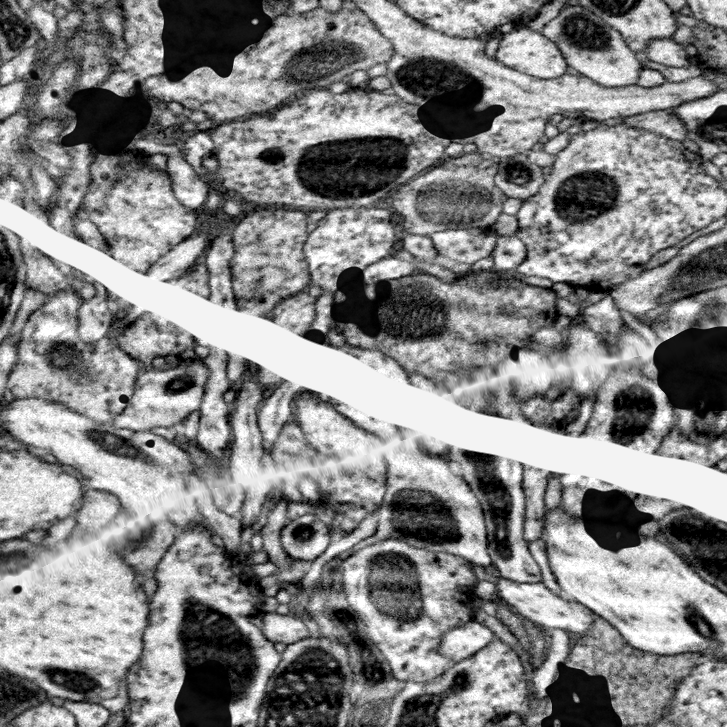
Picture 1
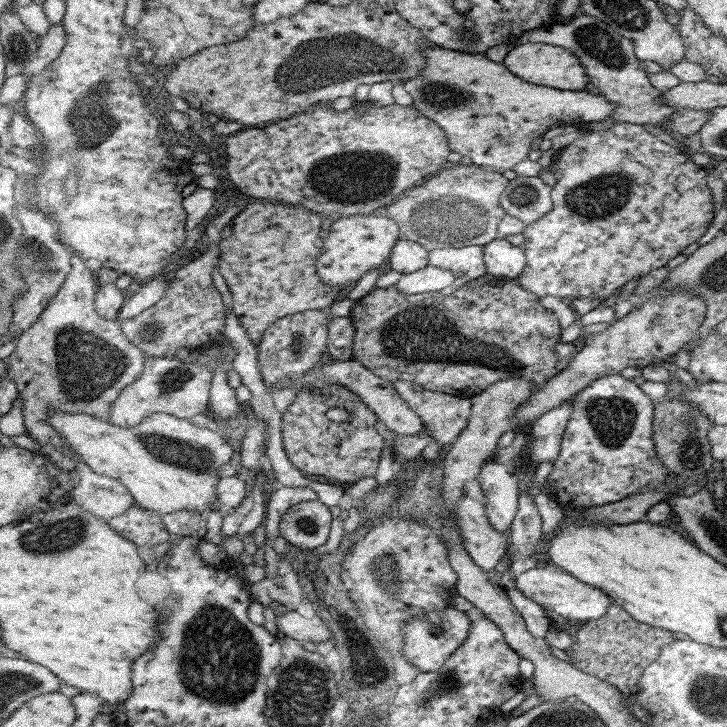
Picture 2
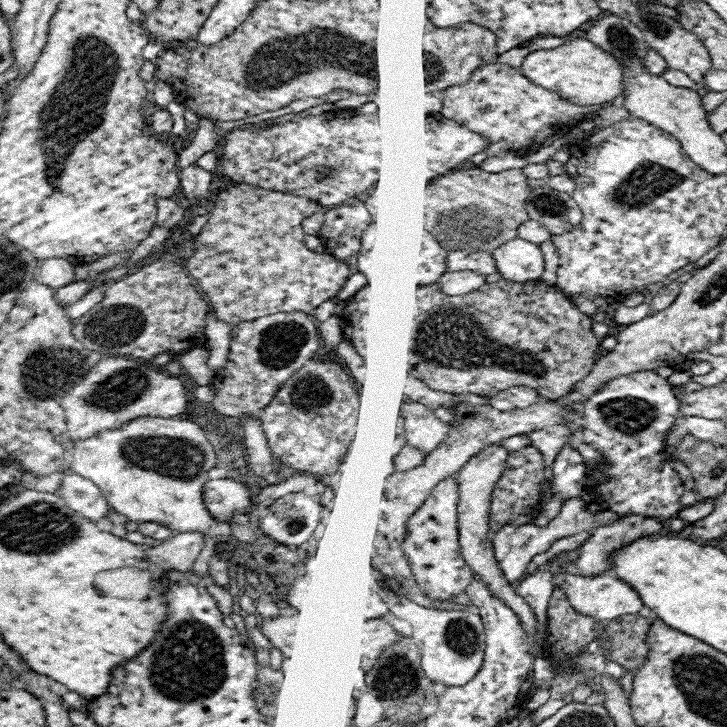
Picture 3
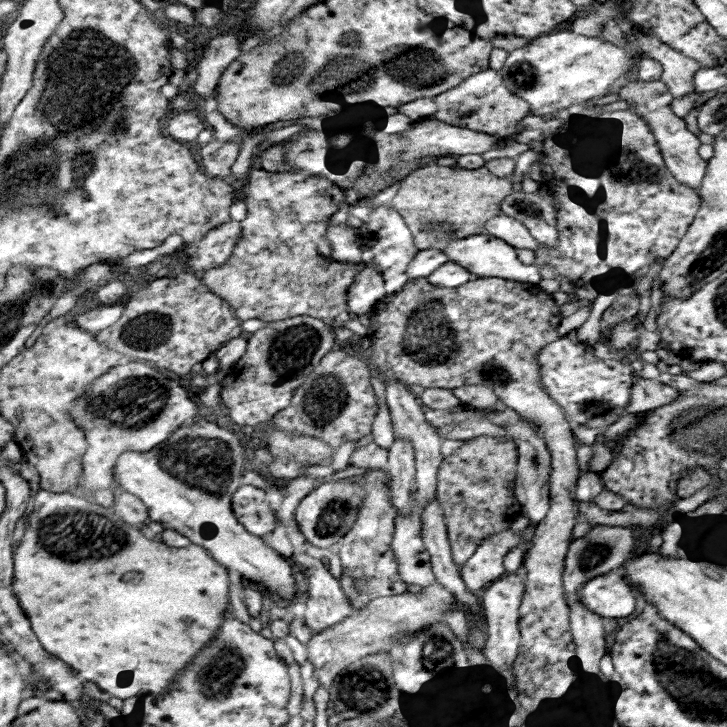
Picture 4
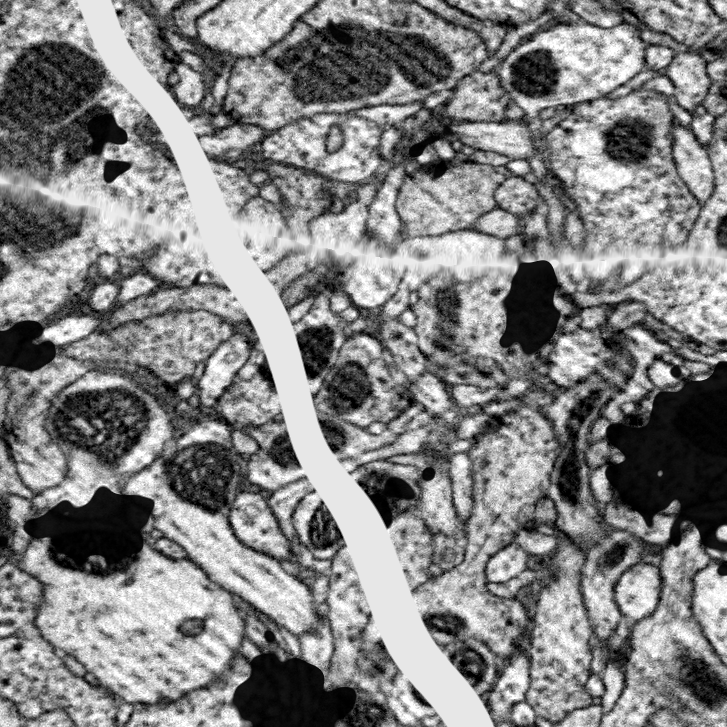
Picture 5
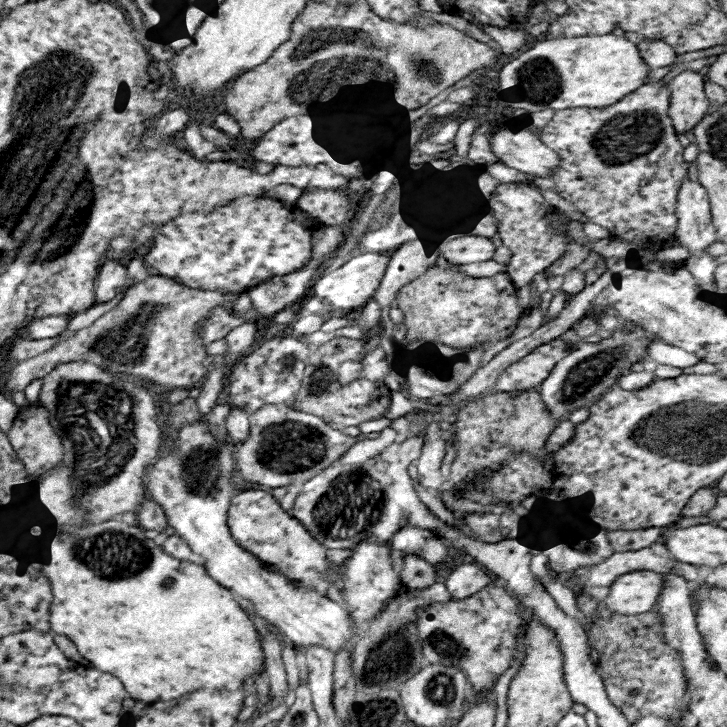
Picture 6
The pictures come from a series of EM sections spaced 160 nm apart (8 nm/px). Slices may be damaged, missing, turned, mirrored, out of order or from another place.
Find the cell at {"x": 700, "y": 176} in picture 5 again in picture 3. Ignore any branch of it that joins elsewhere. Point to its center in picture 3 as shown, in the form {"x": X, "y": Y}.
{"x": 677, "y": 111}

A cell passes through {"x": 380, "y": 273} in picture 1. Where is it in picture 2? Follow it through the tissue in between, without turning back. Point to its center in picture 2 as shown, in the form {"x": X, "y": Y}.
{"x": 428, "y": 280}

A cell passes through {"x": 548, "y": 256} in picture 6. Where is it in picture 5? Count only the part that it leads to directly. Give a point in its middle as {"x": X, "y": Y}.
{"x": 515, "y": 195}

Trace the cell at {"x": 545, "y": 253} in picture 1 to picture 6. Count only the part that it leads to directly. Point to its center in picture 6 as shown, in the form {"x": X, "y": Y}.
{"x": 621, "y": 165}

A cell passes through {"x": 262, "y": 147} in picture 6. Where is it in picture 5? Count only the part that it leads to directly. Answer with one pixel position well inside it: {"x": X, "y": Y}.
{"x": 304, "y": 145}

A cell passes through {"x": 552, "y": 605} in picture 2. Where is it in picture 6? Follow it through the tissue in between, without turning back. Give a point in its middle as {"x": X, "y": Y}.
{"x": 635, "y": 593}

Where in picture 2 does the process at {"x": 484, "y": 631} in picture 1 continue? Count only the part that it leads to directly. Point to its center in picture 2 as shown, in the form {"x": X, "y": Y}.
{"x": 431, "y": 637}

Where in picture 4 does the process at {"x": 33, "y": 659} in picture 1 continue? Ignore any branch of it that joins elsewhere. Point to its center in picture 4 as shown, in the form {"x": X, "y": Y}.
{"x": 69, "y": 574}

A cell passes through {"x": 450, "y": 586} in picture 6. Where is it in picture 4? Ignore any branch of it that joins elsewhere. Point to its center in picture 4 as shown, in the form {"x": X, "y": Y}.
{"x": 485, "y": 565}

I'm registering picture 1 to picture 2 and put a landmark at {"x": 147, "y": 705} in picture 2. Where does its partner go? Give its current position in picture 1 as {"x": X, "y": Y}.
{"x": 151, "y": 716}

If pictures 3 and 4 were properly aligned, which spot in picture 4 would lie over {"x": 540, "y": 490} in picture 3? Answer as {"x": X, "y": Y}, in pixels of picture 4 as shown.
{"x": 516, "y": 487}

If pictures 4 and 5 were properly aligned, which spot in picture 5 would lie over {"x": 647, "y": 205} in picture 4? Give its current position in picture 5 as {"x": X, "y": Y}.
{"x": 654, "y": 197}

